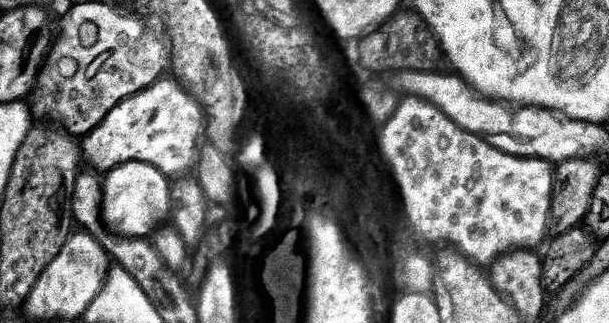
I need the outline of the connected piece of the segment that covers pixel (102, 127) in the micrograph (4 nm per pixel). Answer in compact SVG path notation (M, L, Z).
M162 79L119 103L115 111L80 142L79 153L84 164L86 161L90 170L101 175L132 161L147 163L166 175L181 175L196 166L202 144L203 110L196 97L176 80Z

